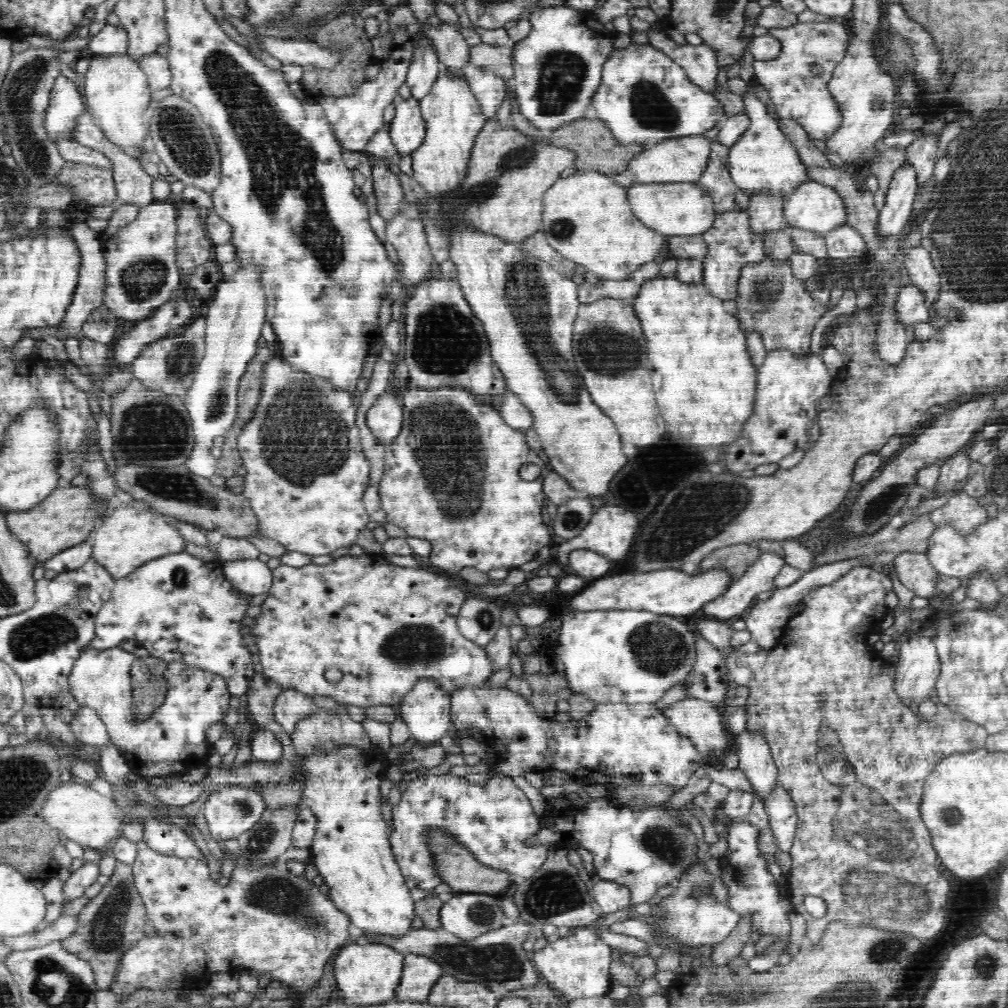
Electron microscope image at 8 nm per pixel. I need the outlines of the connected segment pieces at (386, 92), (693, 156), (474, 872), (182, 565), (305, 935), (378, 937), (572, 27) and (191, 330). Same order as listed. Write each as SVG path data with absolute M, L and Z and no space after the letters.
M406 26L394 28L387 37L390 39L390 48L387 50L388 59L382 62L381 69L372 80L364 81L352 96L326 97L318 100L325 112L325 117L331 124L334 136L339 140L344 151L363 151L366 143L385 124L383 110L393 102L398 89L405 82L405 76L411 63L415 47L412 46L416 35L406 33Z
M704 135L682 136L654 146L646 146L635 156L624 172L613 176L618 184L627 188L632 184L696 183L706 170L711 151L710 140Z
M438 832L438 836L430 840L430 848L434 848L434 856L438 856L438 872L442 872L442 882L452 888L453 894L482 893L498 896L500 893L510 893L512 883L508 872L478 864L478 860L474 860L470 852L466 852L466 848L458 848L458 844L454 844L454 840L450 838L451 836L442 836L442 832Z
M186 552L161 556L156 560L149 560L128 576L116 580L110 600L95 617L97 635L82 651L118 647L123 640L131 640L132 644L146 648L149 656L161 658L166 663L184 663L187 667L194 667L196 671L210 671L222 675L230 694L242 696L249 690L250 680L257 673L251 655L255 648L246 626L250 608L254 608L254 600L251 600L251 597L230 584L221 562L205 562Z
M143 841L137 843L137 857L134 863L134 881L135 886L138 888L138 893L142 897L145 909L147 910L148 918L150 922L157 929L154 932L154 936L139 937L135 942L135 945L131 949L128 949L123 954L122 960L119 961L117 968L115 969L115 975L106 990L114 992L118 1004L126 1004L126 1000L134 1000L136 990L138 988L146 988L150 991L162 991L172 992L172 986L178 984L180 988L184 988L184 992L191 991L199 986L203 986L208 982L212 974L216 972L225 972L226 974L240 974L246 970L253 970L255 976L266 976L266 980L274 980L274 984L286 984L286 992L288 996L306 996L308 990L312 986L316 986L316 982L324 976L324 964L328 960L332 959L332 956L346 945L348 940L348 926L351 926L350 918L342 909L339 909L334 901L330 899L330 891L326 887L319 887L318 884L314 884L314 880L306 880L304 874L298 876L298 872L290 872L290 868L287 868L286 863L279 864L262 864L262 868L255 868L254 864L238 864L238 868L234 868L233 872L230 872L230 879L222 879L220 882L212 881L210 879L209 866L206 860L197 860L196 858L178 858L176 856L163 855L144 843Z
M518 920L517 922L507 922L502 928L497 931L485 932L484 935L478 936L477 939L466 940L459 939L458 936L448 932L446 929L420 929L408 930L404 936L400 938L392 938L391 936L384 936L383 934L366 934L365 932L356 932L357 940L360 945L368 944L384 944L390 946L393 950L400 953L412 952L413 954L420 954L421 956L428 956L430 959L441 964L442 974L458 977L461 981L470 981L471 983L485 985L492 992L499 996L504 996L508 992L516 992L522 988L532 988L542 982L542 977L535 968L535 964L531 959L531 953L527 953L523 948L523 942L538 928L526 923L526 921Z
M549 6L542 10L532 10L528 16L531 24L530 34L517 42L512 50L514 76L511 83L520 107L520 114L539 131L549 133L564 124L590 116L593 96L597 94L602 82L602 68L614 52L614 34L604 27L601 21L594 20L584 11L572 10L570 6Z
M192 318L188 323L188 328L176 336L176 338L162 338L152 341L146 349L135 358L129 366L134 373L135 379L142 381L142 385L148 390L164 392L178 396L186 402L186 394L192 384L194 374L198 370L205 356L206 342L206 318Z

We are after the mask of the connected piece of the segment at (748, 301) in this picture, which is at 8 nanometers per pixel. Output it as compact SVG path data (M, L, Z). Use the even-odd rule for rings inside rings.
M764 256L760 262L746 264L740 270L740 278L738 278L736 286L738 296L732 298L736 303L734 316L738 318L740 323L744 324L746 332L750 332L750 334L756 332L756 334L761 335L767 352L771 352L773 349L785 349L797 354L797 356L811 353L811 333L820 317L824 316L824 312L829 310L829 308L827 305L815 301L804 283L805 280L800 280L792 274L789 260L772 260Z

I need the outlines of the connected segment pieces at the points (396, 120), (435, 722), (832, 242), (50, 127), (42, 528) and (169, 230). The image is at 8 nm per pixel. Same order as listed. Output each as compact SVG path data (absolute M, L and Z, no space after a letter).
M409 97L398 103L389 125L389 136L398 152L410 155L422 146L426 137L426 123L418 99Z
M420 679L407 692L400 702L400 714L402 720L408 725L411 736L423 743L438 742L443 736L449 735L451 722L451 693L444 690L433 680Z
M847 224L844 227L838 227L836 231L829 232L824 237L827 244L827 256L830 258L864 257L869 254L862 235Z
M63 75L54 80L44 116L44 129L55 146L59 146L65 139L73 139L77 134L80 117L87 110L85 105L84 97L74 82Z
M63 485L56 487L30 512L7 511L5 519L10 532L30 548L30 557L41 565L62 550L84 543L109 513L109 501L96 496L90 487Z
M154 201L146 207L142 207L138 216L125 226L116 235L112 236L110 240L105 240L105 246L99 247L99 249L104 253L104 259L106 259L106 288L104 289L104 298L102 300L103 305L112 310L112 312L122 320L131 320L132 322L142 322L144 319L148 319L156 313L156 309L162 306L170 297L173 295L173 290L177 285L183 283L183 276L179 271L176 262L176 235L177 235L177 215L178 206L173 203L168 203L164 201Z

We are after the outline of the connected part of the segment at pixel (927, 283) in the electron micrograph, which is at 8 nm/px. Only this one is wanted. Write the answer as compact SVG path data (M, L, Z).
M921 245L913 247L907 254L905 268L909 272L911 284L925 292L926 306L934 304L939 293L939 272L933 265L930 251Z

